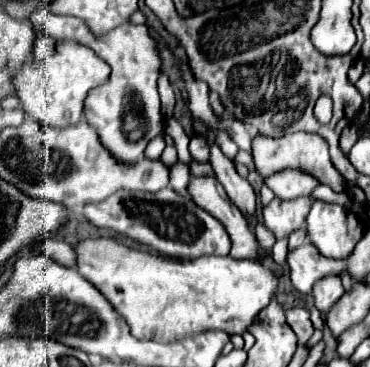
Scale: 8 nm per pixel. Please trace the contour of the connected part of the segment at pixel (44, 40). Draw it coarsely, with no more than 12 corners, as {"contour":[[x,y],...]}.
{"contour":[[38,32],[34,58],[50,58],[54,54],[54,40]]}

